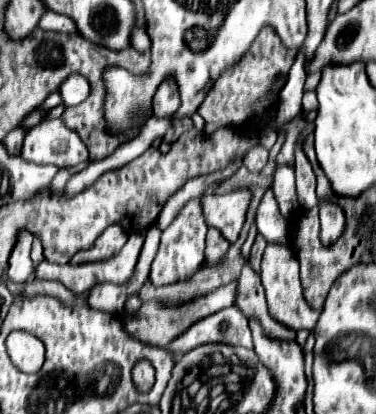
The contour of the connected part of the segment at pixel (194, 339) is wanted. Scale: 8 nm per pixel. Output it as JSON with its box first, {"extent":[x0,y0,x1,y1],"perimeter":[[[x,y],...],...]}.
{"extent":[167,306,253,356],"perimeter":[[[237,306],[223,308],[221,312],[193,322],[181,336],[169,342],[167,350],[175,356],[183,356],[185,352],[189,352],[189,348],[209,342],[245,346],[253,350],[253,338],[247,316],[243,316],[243,312]]]}

